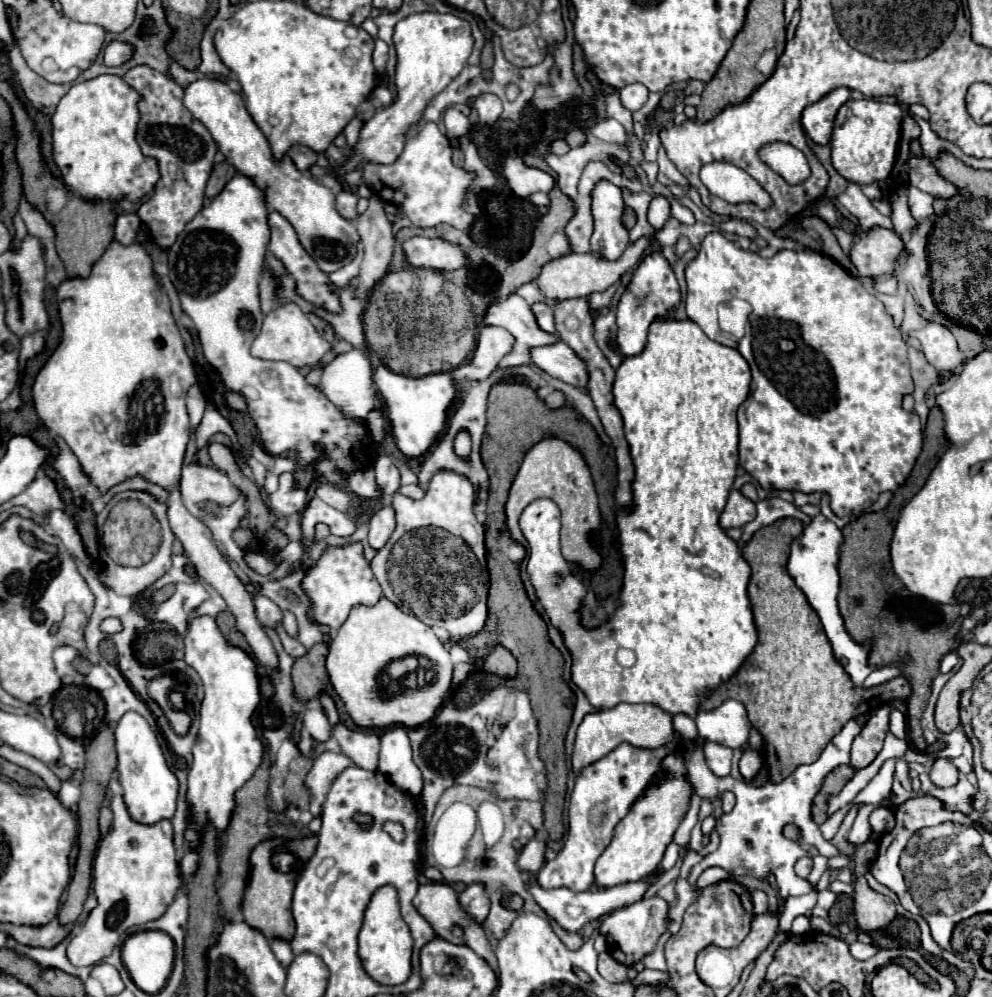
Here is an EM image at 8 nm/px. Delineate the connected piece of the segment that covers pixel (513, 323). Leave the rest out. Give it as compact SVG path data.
M510 294L506 300L494 302L488 306L484 320L494 326L506 328L512 336L516 336L514 350L502 360L498 368L514 368L522 364L530 364L530 350L538 346L548 346L558 342L558 334L544 332L536 316L532 314L528 302L518 294Z

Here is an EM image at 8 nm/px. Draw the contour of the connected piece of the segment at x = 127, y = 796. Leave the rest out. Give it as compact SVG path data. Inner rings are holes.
M126 712L118 722L114 736L116 736L116 752L118 752L116 770L124 786L124 802L128 806L128 812L136 822L144 822L144 824L160 822L164 818L170 820L176 810L178 778L168 768L154 730L146 722L146 718L140 716L138 712Z

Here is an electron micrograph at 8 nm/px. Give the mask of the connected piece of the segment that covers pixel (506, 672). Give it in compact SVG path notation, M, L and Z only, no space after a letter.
M496 646L492 650L492 654L488 656L488 660L484 662L484 670L490 670L492 674L498 674L500 678L514 678L516 676L516 660L506 648Z

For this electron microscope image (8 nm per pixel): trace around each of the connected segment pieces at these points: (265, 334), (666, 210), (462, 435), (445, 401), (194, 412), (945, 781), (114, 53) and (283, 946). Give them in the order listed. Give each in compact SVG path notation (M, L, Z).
M284 304L272 310L268 316L264 316L262 332L256 336L252 344L252 354L262 360L284 360L296 368L304 368L304 366L316 366L330 348L332 346L322 340L314 324L308 322L304 312L296 304Z
M656 196L652 202L650 202L650 210L648 210L648 220L654 228L662 228L666 224L670 216L670 204L666 198L662 196Z
M466 428L458 430L454 436L454 452L456 456L460 456L464 462L470 462L470 450L472 450L472 440L470 440L470 432Z
M386 366L376 368L372 378L386 402L388 418L392 422L394 438L400 452L406 456L422 456L432 446L432 442L442 434L446 410L454 398L454 384L444 384L444 372L428 374L422 378L408 378L388 370Z
M198 386L190 388L188 394L186 394L186 402L188 402L188 414L190 414L190 422L192 422L192 430L196 430L202 414L204 414L204 408L206 408L206 398L202 394L202 390Z
M936 758L936 762L932 764L932 770L930 770L930 780L940 788L954 786L958 782L958 768L952 764L952 760Z
M112 42L104 50L104 64L106 66L120 66L132 56L132 46L124 42Z
M274 938L274 940L270 940L270 948L272 948L272 952L276 954L276 958L282 962L282 966L288 966L288 964L292 962L294 954L292 954L292 950L290 950L290 946L288 946L286 940Z

